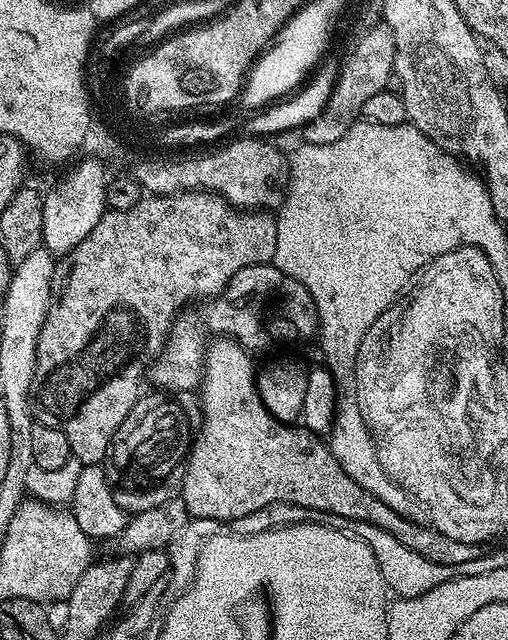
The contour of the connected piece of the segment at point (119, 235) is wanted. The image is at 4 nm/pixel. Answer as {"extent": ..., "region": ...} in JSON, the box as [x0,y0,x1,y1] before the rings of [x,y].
{"extent":[32,192,277,466],"region":[[[182,192],[168,196],[145,196],[135,208],[127,208],[127,212],[106,209],[104,216],[91,228],[91,236],[83,240],[68,256],[62,257],[56,263],[53,276],[53,294],[46,322],[39,332],[37,367],[34,370],[32,389],[32,414],[42,426],[50,426],[63,436],[67,436],[69,453],[86,466],[95,466],[106,461],[109,453],[109,443],[112,442],[115,432],[129,419],[129,415],[138,409],[137,401],[141,398],[141,385],[147,382],[147,371],[155,359],[166,347],[169,341],[169,332],[173,323],[186,308],[188,302],[196,298],[210,300],[224,292],[225,286],[241,268],[251,265],[272,263],[275,256],[275,240],[277,239],[277,220],[269,212],[250,212],[238,210],[229,205],[220,194],[191,194]]]}

